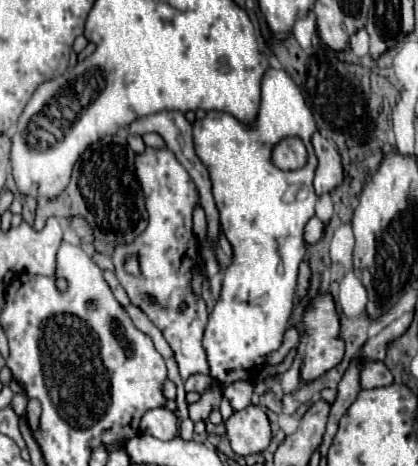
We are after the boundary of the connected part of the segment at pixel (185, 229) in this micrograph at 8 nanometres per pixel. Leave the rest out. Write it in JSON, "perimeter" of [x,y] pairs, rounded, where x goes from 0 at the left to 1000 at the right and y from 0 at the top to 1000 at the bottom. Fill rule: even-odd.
{"perimeter":[[[349,318],[344,330],[330,330],[325,378],[349,421],[359,476],[354,489],[311,528],[278,528],[268,549],[278,571],[278,592],[292,618],[306,627],[311,648],[340,661],[349,678],[392,717],[397,734],[416,751],[435,815],[445,815],[459,803],[498,803],[502,794],[483,742],[483,717],[498,691],[498,665],[483,635],[464,635],[455,622],[459,579],[478,562],[474,519],[459,498],[459,451],[474,438],[469,399],[455,386],[440,356],[421,343],[421,335],[402,318],[388,322]],[[311,545],[330,554],[340,579],[330,597],[316,597],[297,579],[297,558]],[[435,648],[445,648],[440,665],[431,665]]]}

